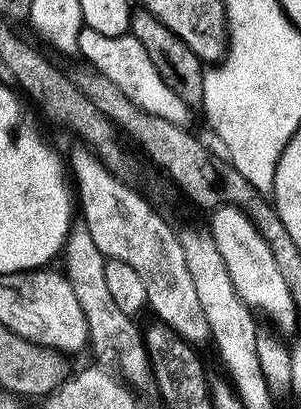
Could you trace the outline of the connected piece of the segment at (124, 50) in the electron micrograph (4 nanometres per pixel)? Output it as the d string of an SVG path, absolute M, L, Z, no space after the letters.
M85 29L80 34L78 55L89 63L87 66L91 70L110 77L110 81L114 81L114 85L118 85L118 89L122 89L122 93L126 93L126 97L130 97L130 101L138 105L138 109L154 117L162 117L162 121L170 121L179 127L189 126L189 103L182 101L182 97L178 97L178 93L174 93L174 89L170 89L170 85L162 81L162 73L154 69L154 61L150 61L150 53L146 53L146 49L142 49L142 41L135 39L130 33L122 37L102 37L102 33Z

